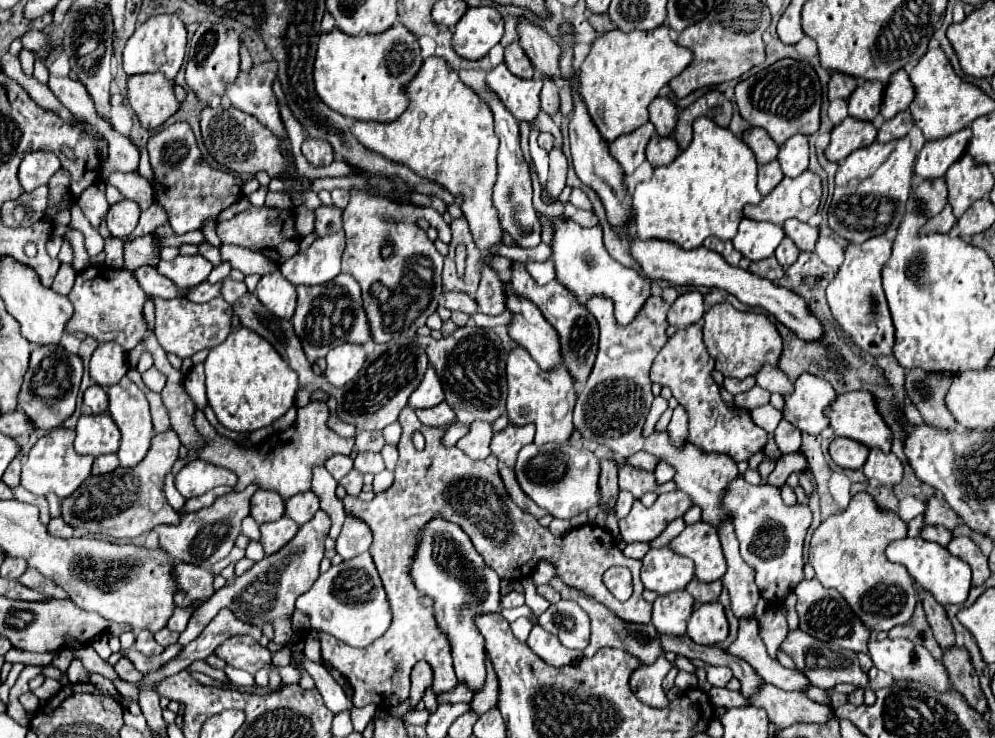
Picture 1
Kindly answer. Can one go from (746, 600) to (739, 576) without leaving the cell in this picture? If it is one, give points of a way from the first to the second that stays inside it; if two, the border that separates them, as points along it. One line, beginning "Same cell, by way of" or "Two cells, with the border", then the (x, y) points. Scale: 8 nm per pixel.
Same cell, by way of (742, 589)

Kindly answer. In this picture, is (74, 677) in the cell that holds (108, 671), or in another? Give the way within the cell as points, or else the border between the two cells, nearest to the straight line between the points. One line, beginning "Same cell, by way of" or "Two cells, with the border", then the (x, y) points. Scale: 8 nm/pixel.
Two cells, with the border (74, 657), (82, 660), (82, 662), (84, 663), (84, 667), (86, 667), (86, 669), (88, 669), (91, 673)

